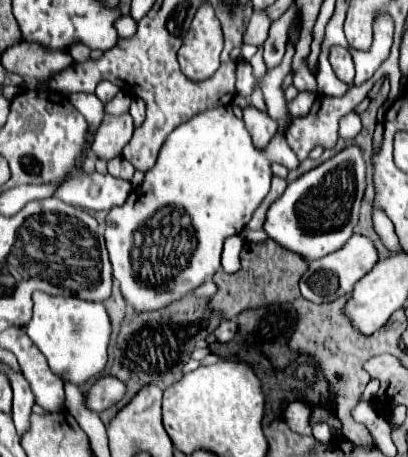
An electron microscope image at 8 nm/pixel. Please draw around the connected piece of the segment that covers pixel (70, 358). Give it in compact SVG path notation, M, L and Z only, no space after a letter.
M35 292L33 302L35 308L27 324L27 334L45 354L51 370L73 384L83 384L99 374L107 364L107 344L111 336L111 322L105 306L75 296L49 296L45 292Z

